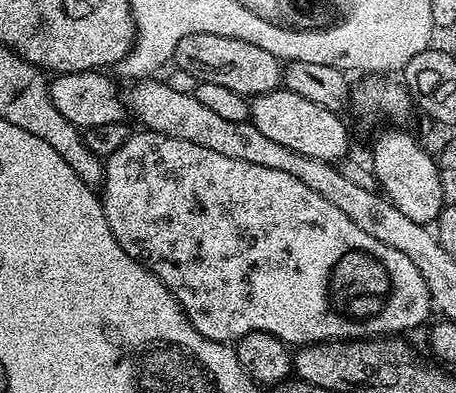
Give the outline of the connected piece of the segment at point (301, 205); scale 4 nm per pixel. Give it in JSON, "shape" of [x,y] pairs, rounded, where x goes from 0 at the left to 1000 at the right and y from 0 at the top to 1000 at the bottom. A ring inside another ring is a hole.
{"shape":[[[294,331],[287,333],[285,346],[272,361],[272,372],[263,372],[263,382],[254,382],[243,397],[230,399],[219,506],[228,555],[237,555],[237,575],[246,575],[246,595],[261,626],[281,646],[289,646],[289,656],[298,656],[325,687],[333,687],[333,697],[342,697],[351,707],[351,718],[360,718],[360,728],[368,728],[368,738],[388,758],[401,794],[408,796],[408,807],[421,819],[421,830],[430,840],[439,840],[439,850],[447,850],[447,860],[458,865],[471,865],[485,875],[504,875],[520,870],[531,855],[544,852],[548,845],[586,845],[618,865],[629,880],[686,880],[726,865],[855,860],[866,850],[890,850],[882,845],[899,845],[906,835],[921,832],[941,804],[947,804],[943,740],[930,718],[930,707],[921,707],[921,687],[912,687],[912,677],[904,677],[904,656],[886,656],[886,646],[877,646],[877,636],[860,636],[860,626],[842,626],[842,616],[816,606],[816,595],[798,595],[798,585],[789,585],[789,575],[781,575],[781,565],[772,565],[772,555],[763,555],[763,545],[737,534],[737,524],[728,524],[728,514],[702,504],[702,494],[693,494],[693,483],[675,483],[675,473],[667,473],[667,463],[658,463],[658,453],[640,453],[640,443],[623,443],[623,433],[588,433],[588,422],[553,422],[553,412],[526,412],[526,402],[500,402],[491,392],[474,392],[474,382],[456,382],[456,372],[430,372],[430,361],[404,361],[395,351],[368,351],[349,336]]]}

